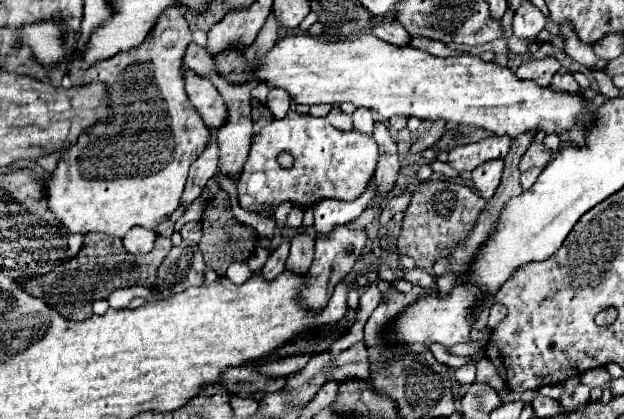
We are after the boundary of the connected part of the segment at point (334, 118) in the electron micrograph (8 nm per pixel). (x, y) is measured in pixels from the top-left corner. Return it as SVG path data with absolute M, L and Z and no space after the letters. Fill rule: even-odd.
M333 107L333 109L331 109L331 113L327 115L327 121L329 121L335 129L341 129L341 131L351 131L351 129L353 129L351 115L345 115L339 107Z

